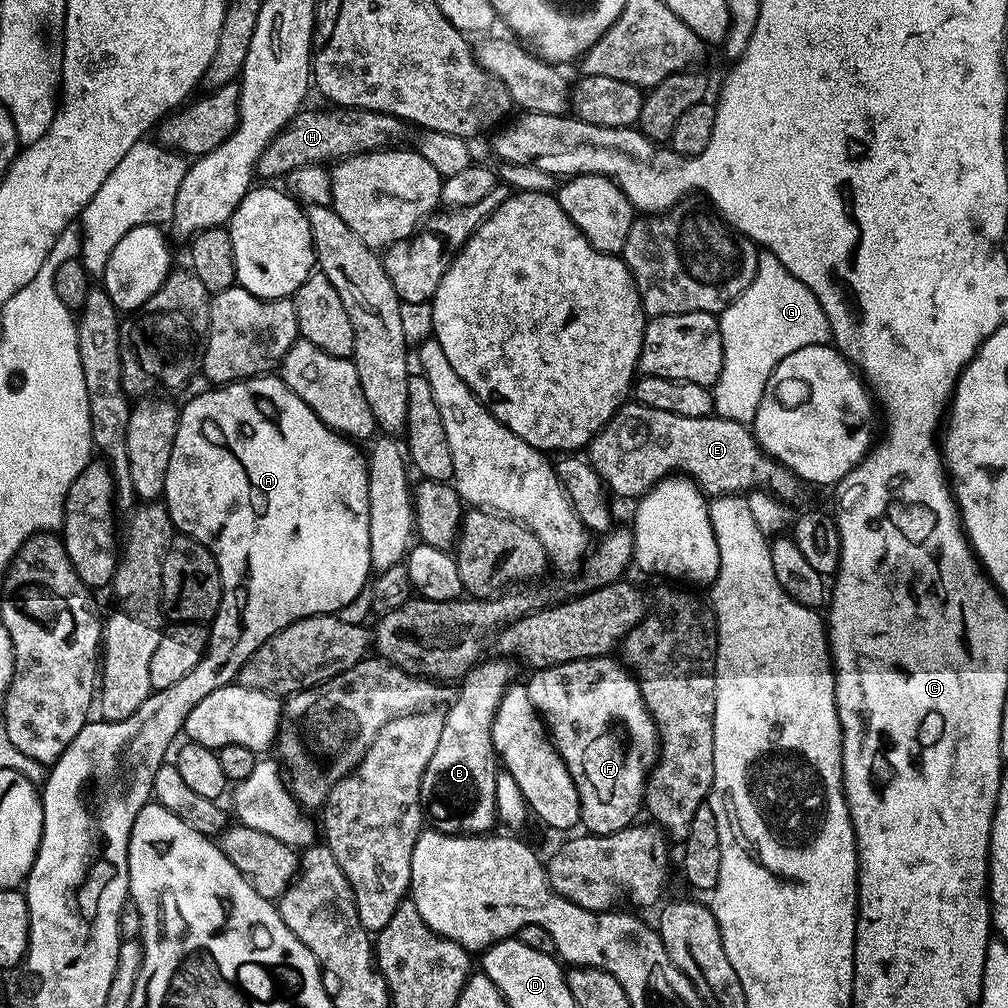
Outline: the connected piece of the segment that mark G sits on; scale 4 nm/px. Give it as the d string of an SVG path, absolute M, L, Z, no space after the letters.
M761 251L750 286L733 304L719 313L722 334L722 374L712 385L712 407L715 415L730 422L751 425L758 414L762 394L770 374L794 350L828 344L832 338L830 322L818 298L774 254Z

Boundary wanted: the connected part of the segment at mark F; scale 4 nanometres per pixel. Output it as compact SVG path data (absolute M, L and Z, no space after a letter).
M607 655L566 662L533 671L532 677L526 680L530 702L540 713L544 727L552 743L556 745L556 752L564 759L570 778L578 780L576 790L582 790L580 802L586 802L580 804L580 814L594 818L585 822L583 827L593 836L614 834L635 821L632 819L642 812L648 773L656 767L660 751L656 723L644 705L635 675L619 659L612 659L611 655Z

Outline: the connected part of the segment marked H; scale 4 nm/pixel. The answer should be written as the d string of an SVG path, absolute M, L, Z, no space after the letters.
M361 108L328 110L332 112L308 112L301 110L296 117L272 139L270 146L262 150L256 163L255 175L265 176L272 182L275 176L287 177L290 170L311 164L327 165L328 160L339 162L347 156L359 156L361 152L391 150L405 143L404 135L410 131L405 121L385 112L367 112Z

